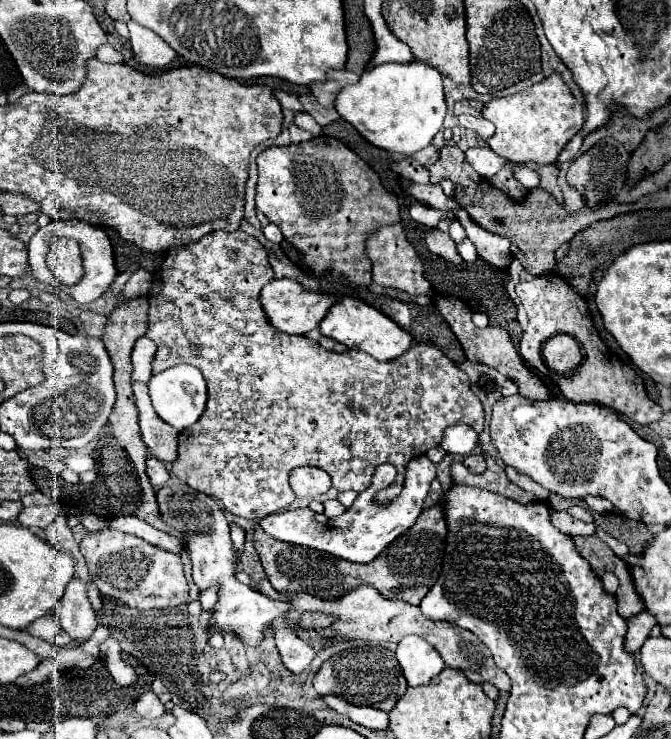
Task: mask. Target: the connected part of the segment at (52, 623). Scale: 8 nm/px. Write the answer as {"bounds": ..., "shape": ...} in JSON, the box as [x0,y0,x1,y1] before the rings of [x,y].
{"bounds":[27,615,71,647],"shape":[[[47,615],[43,619],[39,619],[37,623],[33,623],[27,633],[35,635],[35,637],[41,637],[57,647],[63,647],[67,643],[71,643],[71,637],[69,633],[63,629],[63,625],[59,623],[59,619],[55,619],[55,615]]]}

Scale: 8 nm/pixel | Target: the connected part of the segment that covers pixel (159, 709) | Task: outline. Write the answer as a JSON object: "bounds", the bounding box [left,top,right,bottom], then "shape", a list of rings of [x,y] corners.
{"bounds":[135,691,167,719],"shape":[[[147,691],[147,693],[143,693],[143,695],[137,699],[135,711],[137,711],[141,717],[145,717],[145,719],[157,719],[157,717],[161,717],[167,709],[165,709],[165,705],[159,701],[159,697],[157,697],[153,691]]]}

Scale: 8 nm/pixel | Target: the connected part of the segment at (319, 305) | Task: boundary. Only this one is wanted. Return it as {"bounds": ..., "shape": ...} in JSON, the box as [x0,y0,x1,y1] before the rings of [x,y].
{"bounds":[259,279,335,335],"shape":[[[273,279],[271,283],[267,283],[261,289],[259,301],[263,305],[263,311],[267,315],[269,325],[273,325],[277,331],[289,333],[289,335],[305,335],[307,331],[315,329],[319,325],[319,321],[327,315],[329,307],[335,303],[333,297],[307,291],[307,289],[303,289],[303,285],[299,285],[291,279],[289,281],[287,279]]]}

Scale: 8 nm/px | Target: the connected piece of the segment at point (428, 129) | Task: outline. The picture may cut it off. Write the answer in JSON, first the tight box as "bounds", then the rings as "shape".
{"bounds":[335,61,443,155],"shape":[[[423,61],[405,65],[383,63],[365,71],[359,83],[343,87],[335,99],[335,109],[341,119],[351,123],[359,131],[359,135],[371,145],[391,153],[413,155],[425,149],[443,125],[443,77],[439,71],[435,71]]]}

